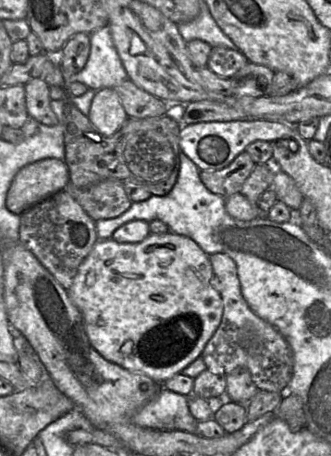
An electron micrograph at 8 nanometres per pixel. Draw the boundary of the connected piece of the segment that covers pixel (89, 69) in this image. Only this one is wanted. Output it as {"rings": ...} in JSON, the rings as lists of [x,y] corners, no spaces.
{"rings":[[[108,25],[90,34],[90,54],[84,68],[77,74],[65,75],[66,87],[50,87],[51,100],[66,99],[67,85],[81,82],[89,89],[115,88],[128,79],[128,74],[112,40]]]}

